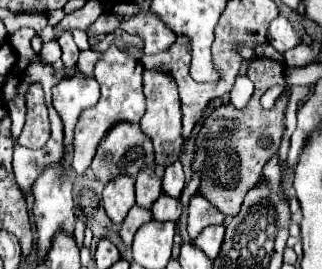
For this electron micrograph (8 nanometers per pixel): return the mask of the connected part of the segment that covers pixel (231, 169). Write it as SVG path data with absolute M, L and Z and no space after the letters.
M257 58L249 62L249 78L255 82L255 92L249 104L241 110L237 110L231 104L213 106L213 110L205 118L195 140L195 154L193 154L191 168L193 172L201 174L199 192L225 216L235 216L239 212L245 192L253 184L257 184L257 180L261 178L261 168L265 160L273 156L273 152L277 152L281 144L281 136L285 132L283 112L287 102L281 104L281 108L273 106L271 110L263 110L259 104L261 96L275 84L285 88L285 96L289 94L285 86L283 66L269 58Z

